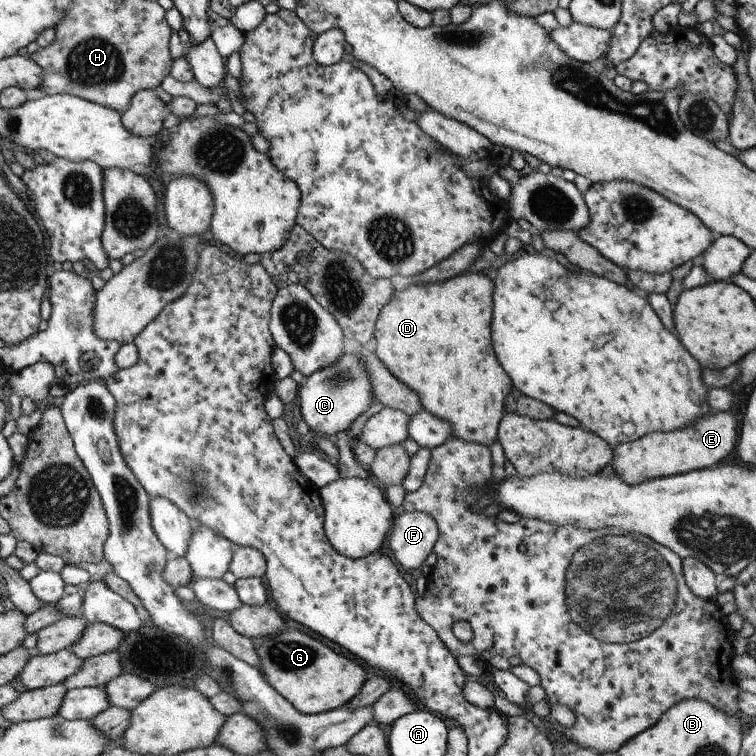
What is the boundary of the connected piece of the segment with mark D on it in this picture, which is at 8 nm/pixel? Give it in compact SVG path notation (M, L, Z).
M462 274L462 276L454 276L444 282L430 282L428 286L424 284L416 284L416 281L412 282L406 289L402 291L395 291L392 300L382 308L375 326L374 338L376 338L376 354L381 360L382 364L406 386L410 386L418 398L420 398L420 404L424 411L446 420L450 426L452 426L452 436L460 438L460 440L466 440L466 442L476 442L476 444L484 444L484 446L490 446L498 438L498 427L502 418L506 415L504 411L504 404L506 404L506 398L510 394L510 388L512 388L512 382L508 380L508 374L500 368L496 356L494 356L494 350L492 350L492 342L490 342L490 320L492 320L492 280L488 278L488 274Z

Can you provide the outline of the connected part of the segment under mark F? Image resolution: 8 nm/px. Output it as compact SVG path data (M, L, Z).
M400 510L390 532L390 548L405 570L418 570L438 542L438 524L428 512Z

